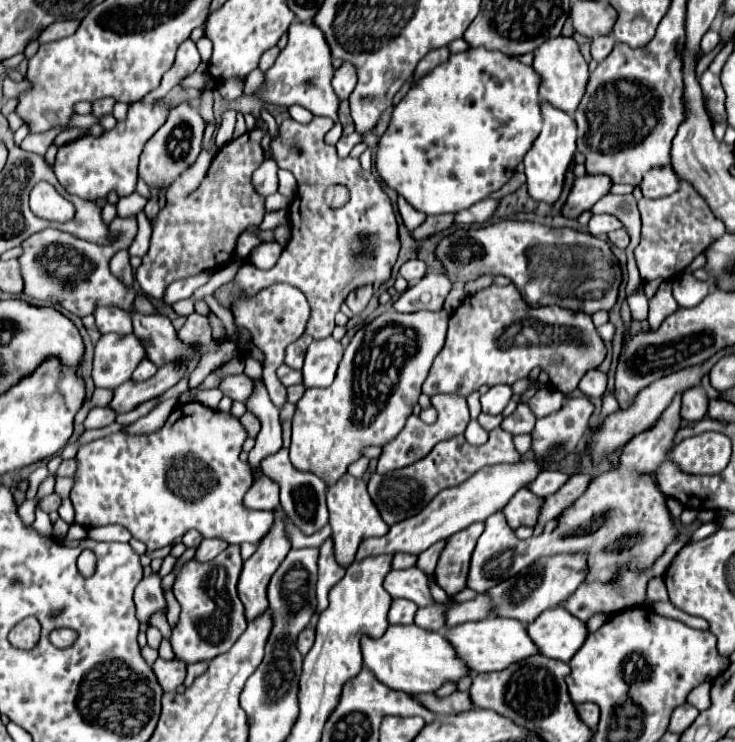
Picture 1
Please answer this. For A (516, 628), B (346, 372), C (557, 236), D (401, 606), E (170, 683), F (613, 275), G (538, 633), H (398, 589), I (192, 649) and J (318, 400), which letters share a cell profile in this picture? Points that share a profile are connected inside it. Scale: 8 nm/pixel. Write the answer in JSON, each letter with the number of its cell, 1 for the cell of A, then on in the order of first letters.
{"A":1,"B":2,"C":3,"D":4,"E":5,"F":3,"G":6,"H":7,"I":8,"J":2}

